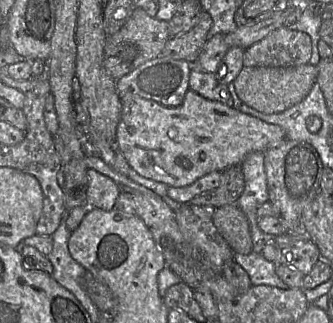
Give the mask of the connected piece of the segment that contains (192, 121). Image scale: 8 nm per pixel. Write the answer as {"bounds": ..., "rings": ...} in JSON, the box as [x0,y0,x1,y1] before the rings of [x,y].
{"bounds":[117,89,286,187],"rings":[[[190,89],[182,103],[174,107],[166,107],[132,93],[122,95],[120,100],[122,113],[117,126],[117,142],[126,161],[141,176],[172,187],[188,186],[212,171],[222,172],[241,164],[251,152],[265,152],[286,139],[280,126],[245,114],[222,102],[208,100]]]}

